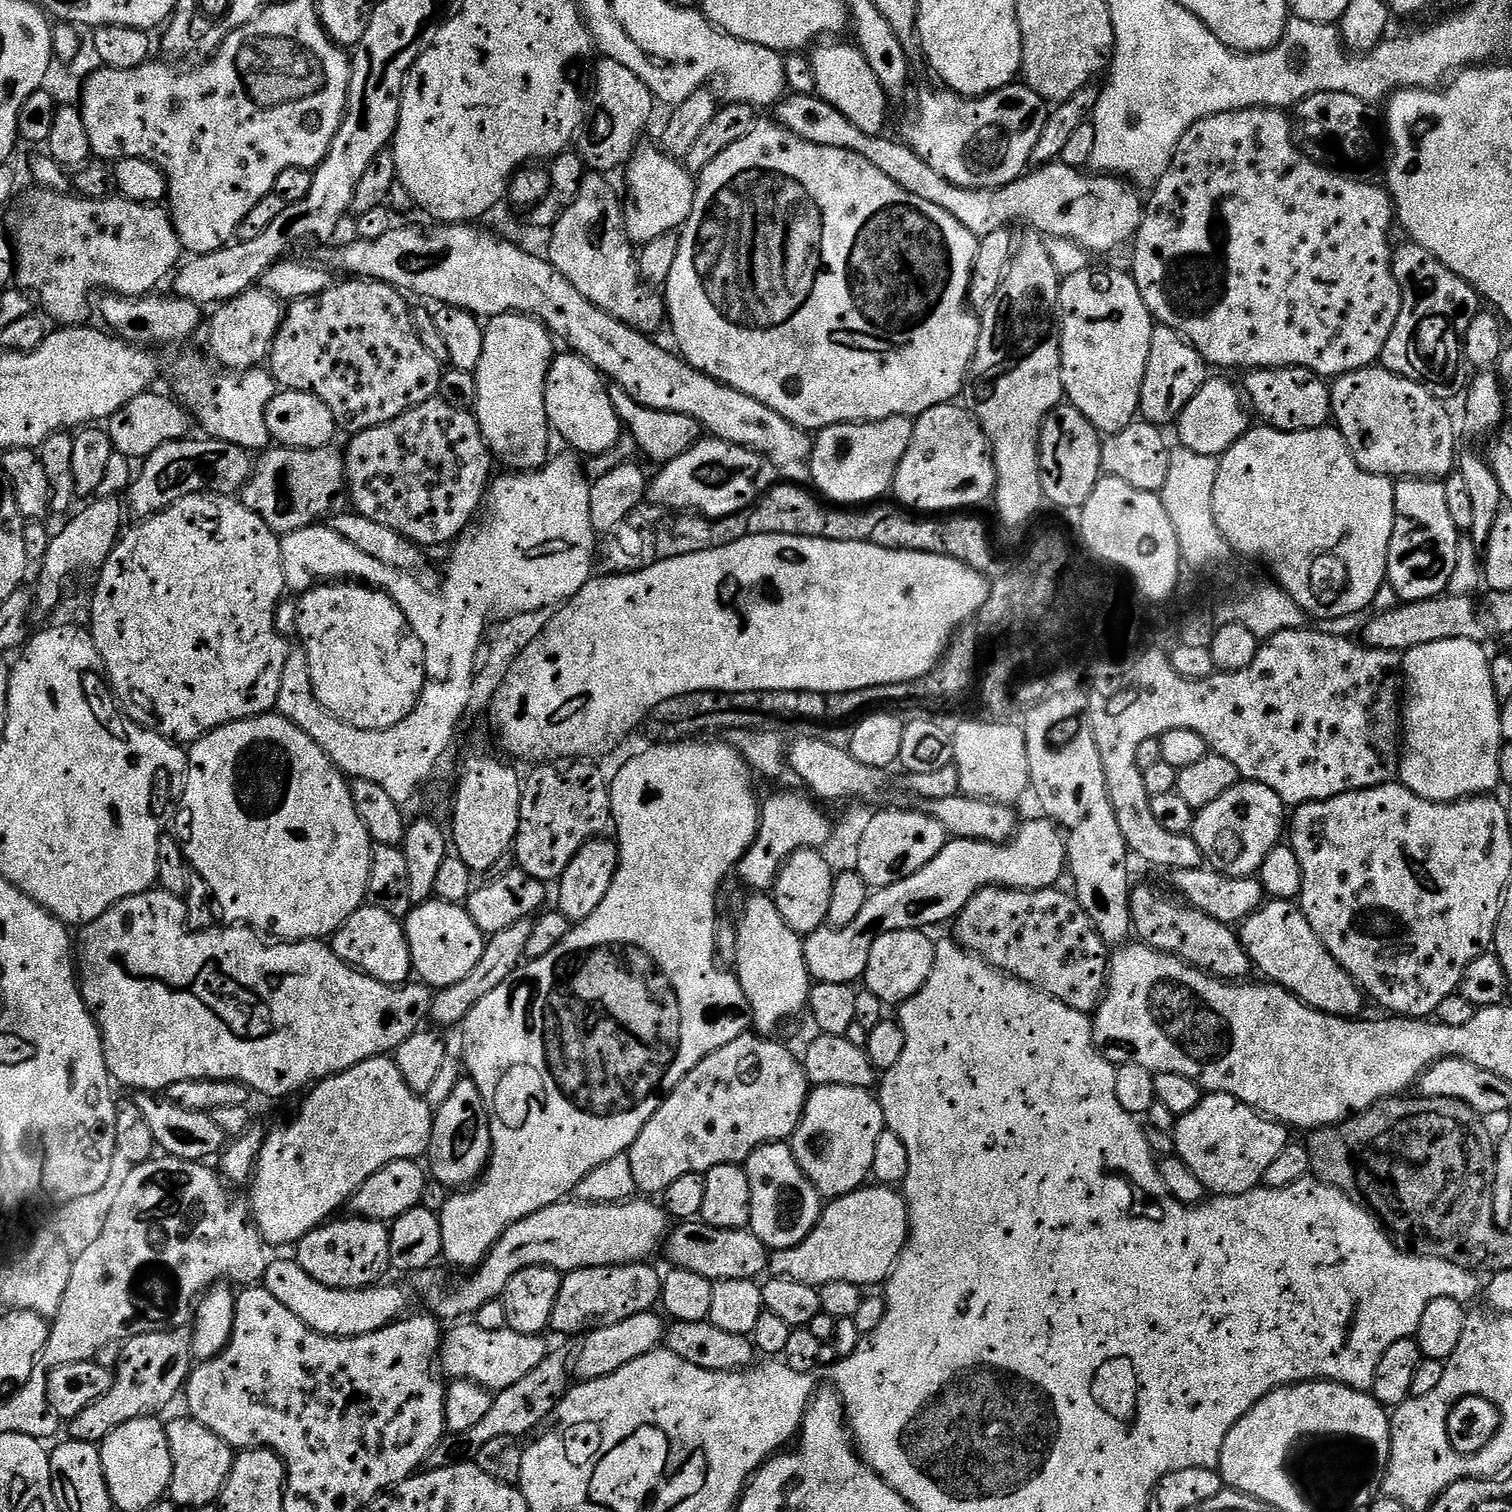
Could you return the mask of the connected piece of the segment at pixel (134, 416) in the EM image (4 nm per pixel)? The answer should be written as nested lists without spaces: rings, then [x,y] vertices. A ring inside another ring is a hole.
[[[149,390],[138,394],[138,398],[126,402],[122,410],[115,412],[106,421],[106,431],[113,449],[136,462],[143,461],[145,456],[154,454],[158,446],[166,446],[175,440],[185,439],[191,433],[188,431],[194,428],[192,417],[179,399],[171,395],[163,396],[156,391]]]

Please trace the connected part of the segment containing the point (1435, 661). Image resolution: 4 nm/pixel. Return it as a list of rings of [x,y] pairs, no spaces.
[[[1443,640],[1442,642],[1430,642],[1426,646],[1418,646],[1417,648],[1411,648],[1409,652],[1403,653],[1402,656],[1402,755],[1400,758],[1400,770],[1398,773],[1399,783],[1405,784],[1407,788],[1414,794],[1418,794],[1422,798],[1427,800],[1433,800],[1439,804],[1451,804],[1453,800],[1466,800],[1469,796],[1479,796],[1481,794],[1492,794],[1497,790],[1496,787],[1501,787],[1502,781],[1500,779],[1500,750],[1505,743],[1500,733],[1500,706],[1502,701],[1494,694],[1494,682],[1490,682],[1490,656],[1489,653],[1484,653],[1479,643],[1475,640]]]

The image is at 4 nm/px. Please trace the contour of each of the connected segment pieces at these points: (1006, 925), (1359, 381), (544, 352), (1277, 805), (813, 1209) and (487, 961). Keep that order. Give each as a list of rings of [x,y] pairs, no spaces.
[[[1059,887],[1034,888],[984,888],[974,894],[965,908],[956,915],[951,925],[951,935],[957,944],[961,944],[967,952],[980,956],[987,964],[998,971],[1034,986],[1039,992],[1050,994],[1066,1006],[1079,1012],[1095,1013],[1104,990],[1108,987],[1108,965],[1110,948],[1098,934],[1090,914],[1082,910],[1075,895],[1059,892]]]
[[[1373,366],[1347,372],[1341,376],[1335,377],[1330,384],[1332,390],[1332,420],[1335,427],[1339,428],[1340,433],[1346,438],[1346,442],[1352,451],[1352,457],[1366,470],[1375,476],[1386,476],[1389,478],[1447,478],[1453,475],[1454,469],[1458,464],[1458,451],[1456,452],[1456,428],[1452,425],[1452,416],[1447,412],[1445,401],[1436,399],[1436,395],[1429,392],[1427,388],[1422,387],[1418,382],[1410,378],[1402,378],[1382,366]]]
[[[507,312],[501,316],[491,317],[484,324],[484,341],[482,342],[482,358],[478,358],[478,366],[474,373],[478,386],[475,414],[478,426],[482,430],[482,438],[487,442],[493,457],[505,464],[505,469],[531,472],[544,467],[550,459],[548,452],[548,436],[550,425],[546,414],[546,378],[554,359],[554,337],[548,327],[541,324],[533,316],[525,316],[518,312]]]
[[[1241,782],[1235,784],[1218,802],[1210,802],[1210,806],[1196,812],[1194,825],[1194,840],[1199,844],[1205,861],[1215,871],[1223,876],[1256,876],[1260,871],[1262,862],[1281,843],[1280,835],[1286,832],[1286,805],[1284,800],[1270,787],[1269,784],[1254,784]]]
[[[787,1143],[764,1144],[742,1165],[750,1182],[748,1228],[769,1250],[786,1250],[803,1242],[820,1221],[822,1197],[794,1158]]]
[[[527,919],[522,922],[514,922],[514,926],[506,926],[506,930],[491,933],[487,937],[484,953],[478,966],[474,966],[474,970],[470,970],[470,974],[466,974],[466,978],[462,978],[462,982],[454,982],[454,986],[439,989],[433,995],[431,1023],[441,1024],[441,1026],[436,1025],[441,1029],[452,1028],[455,1024],[456,1027],[463,1025],[470,1010],[474,1010],[474,1006],[478,1006],[478,1002],[482,1002],[482,998],[486,998],[486,994],[498,990],[498,986],[502,986],[502,982],[506,982],[506,978],[510,978],[510,974],[520,967],[524,960],[526,942],[530,939],[532,926],[533,921]]]

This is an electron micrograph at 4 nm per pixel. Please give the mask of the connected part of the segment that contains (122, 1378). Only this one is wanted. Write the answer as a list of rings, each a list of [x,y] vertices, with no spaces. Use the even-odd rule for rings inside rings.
[[[177,1330],[174,1332],[154,1332],[135,1336],[132,1340],[123,1341],[124,1353],[119,1363],[114,1368],[112,1385],[98,1402],[86,1406],[82,1414],[78,1414],[67,1425],[67,1435],[73,1440],[81,1440],[87,1444],[99,1445],[118,1426],[122,1426],[131,1420],[137,1420],[143,1416],[156,1416],[171,1402],[172,1399],[181,1395],[182,1389],[188,1382],[188,1373],[194,1367],[192,1354],[192,1338],[187,1331]]]

